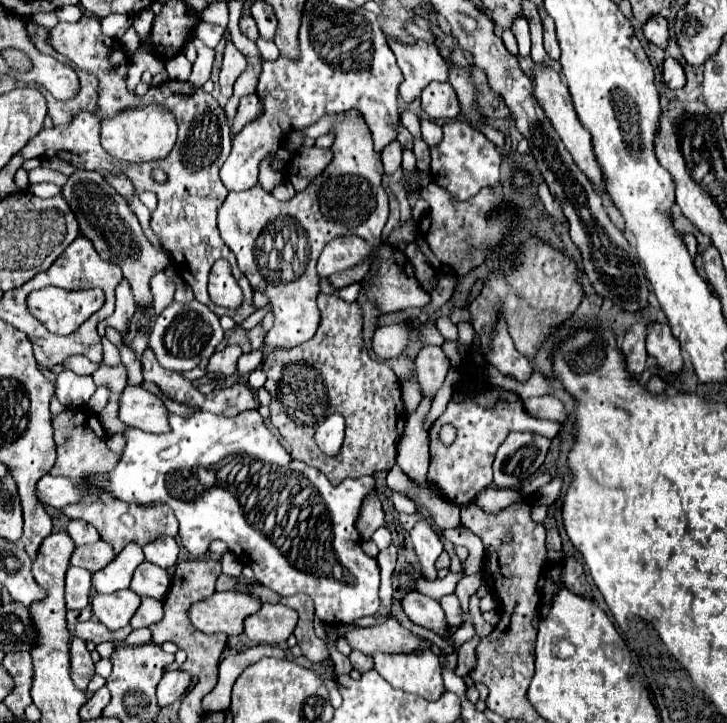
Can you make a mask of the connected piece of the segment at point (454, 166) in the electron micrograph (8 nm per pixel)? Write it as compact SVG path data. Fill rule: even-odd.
M452 121L442 125L444 137L438 145L430 147L432 165L442 167L446 177L456 177L458 189L466 189L464 193L478 193L484 187L494 187L500 177L500 163L502 157L496 151L496 145L488 141L480 131L476 131L470 125L464 125L462 121Z

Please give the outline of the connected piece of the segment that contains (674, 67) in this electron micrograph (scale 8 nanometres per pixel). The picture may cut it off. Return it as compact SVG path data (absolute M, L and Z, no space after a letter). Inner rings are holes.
M666 59L664 61L664 83L668 89L676 91L676 89L682 89L684 83L686 83L686 77L684 77L684 69L682 65L676 61L676 59Z

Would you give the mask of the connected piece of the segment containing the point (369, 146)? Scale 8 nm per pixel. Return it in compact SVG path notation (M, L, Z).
M346 113L346 117L322 117L318 123L300 133L304 133L306 137L334 135L334 159L328 169L324 169L324 173L320 173L308 185L308 189L296 193L296 197L290 201L276 201L272 193L266 193L260 185L254 185L248 191L228 193L226 201L218 209L218 229L222 241L228 245L230 251L234 251L238 267L248 277L252 289L256 293L264 293L270 299L274 325L264 337L266 347L296 347L316 333L320 323L320 313L316 307L316 297L320 291L316 261L324 245L338 235L358 235L370 245L378 245L382 227L388 219L388 195L380 185L384 173L382 159L380 153L374 153L370 129L366 129L366 121L362 121L358 113Z

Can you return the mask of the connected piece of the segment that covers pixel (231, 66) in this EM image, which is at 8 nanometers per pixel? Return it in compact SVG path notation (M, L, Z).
M226 29L226 47L220 71L220 89L224 97L230 98L233 93L234 81L246 69L246 57L238 51L238 47L230 39L230 31Z

